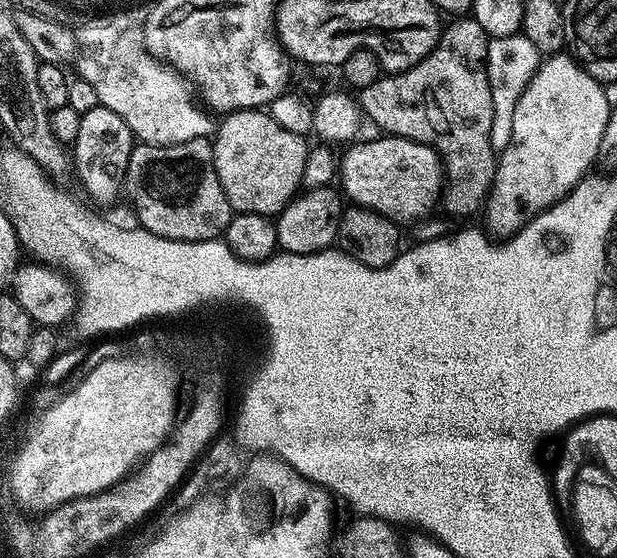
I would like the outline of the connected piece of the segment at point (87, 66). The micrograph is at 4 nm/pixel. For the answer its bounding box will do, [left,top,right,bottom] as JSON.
[74,18,212,146]

